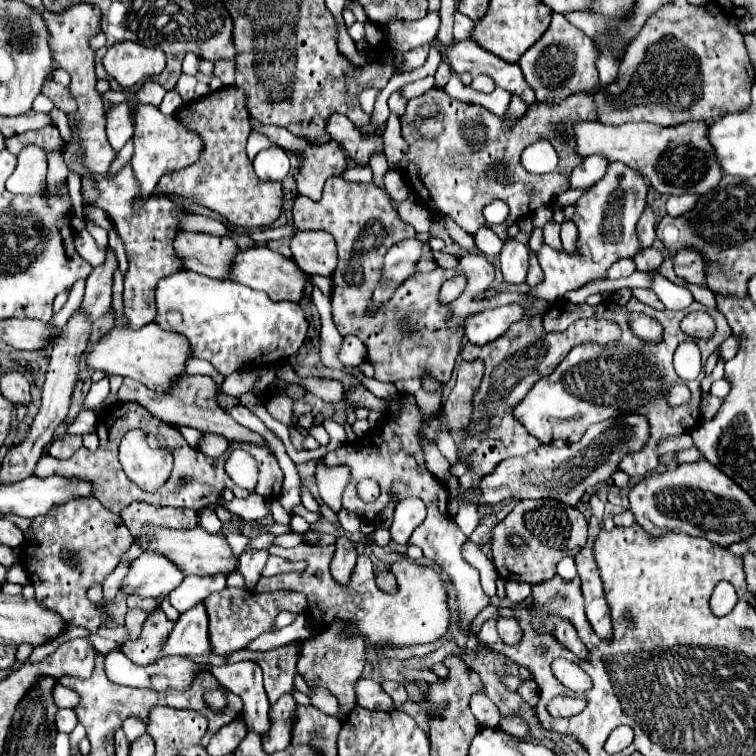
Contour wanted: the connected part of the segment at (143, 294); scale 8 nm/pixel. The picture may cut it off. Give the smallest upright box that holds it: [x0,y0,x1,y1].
[94,165,184,329]

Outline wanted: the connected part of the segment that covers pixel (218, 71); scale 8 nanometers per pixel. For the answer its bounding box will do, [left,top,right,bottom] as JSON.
[214,61,234,87]

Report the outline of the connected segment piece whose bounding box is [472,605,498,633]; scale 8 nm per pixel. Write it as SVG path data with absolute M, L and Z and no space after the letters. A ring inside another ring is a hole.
M488 605L488 607L482 609L482 611L478 613L478 617L474 619L474 623L472 623L472 631L478 633L480 627L482 627L482 623L488 621L488 619L494 619L494 617L498 617L498 607L496 607L496 605Z

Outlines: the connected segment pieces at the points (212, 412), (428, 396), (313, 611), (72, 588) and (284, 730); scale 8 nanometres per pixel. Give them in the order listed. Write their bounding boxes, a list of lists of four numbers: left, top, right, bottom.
[[116,375,270,449],[414,385,444,415],[256,545,450,649],[20,499,132,653],[262,695,296,755]]

